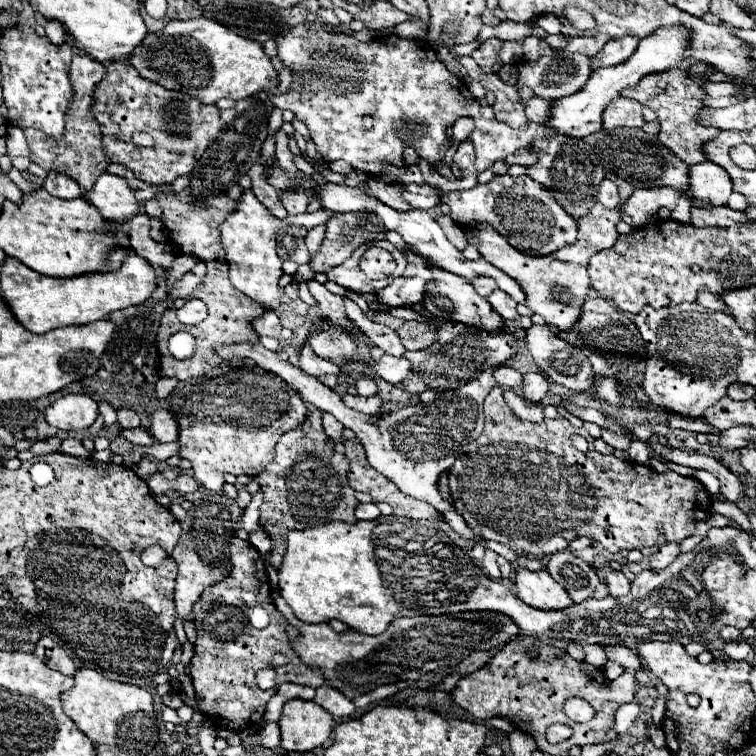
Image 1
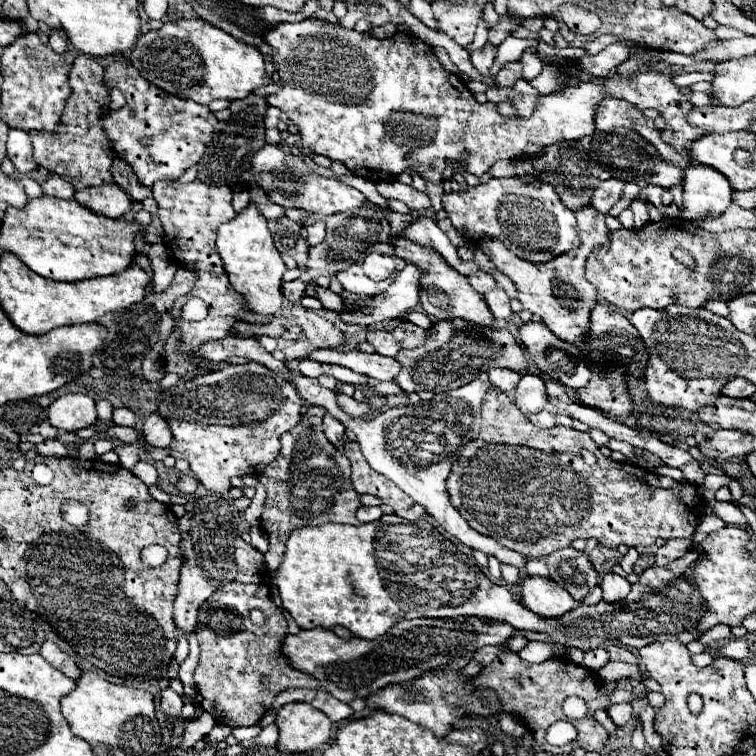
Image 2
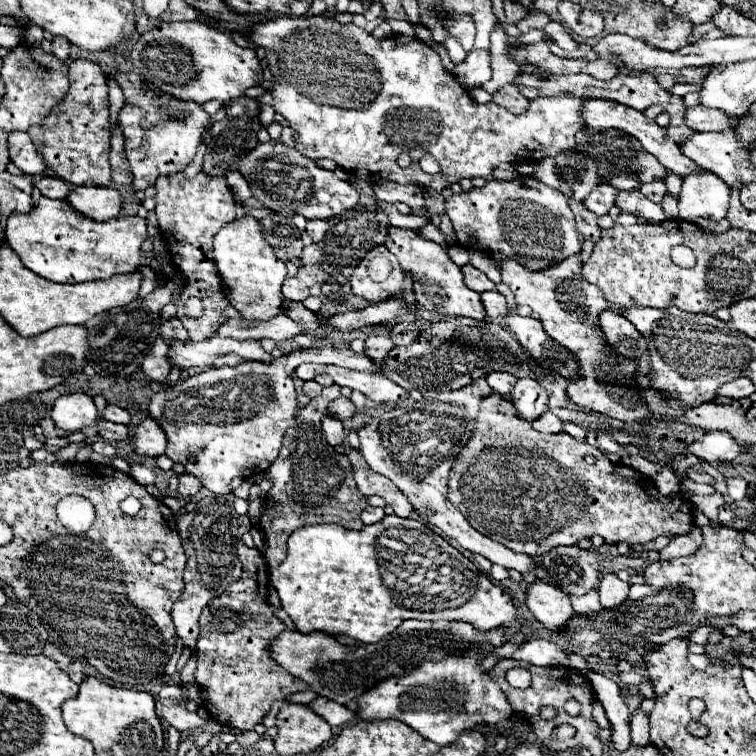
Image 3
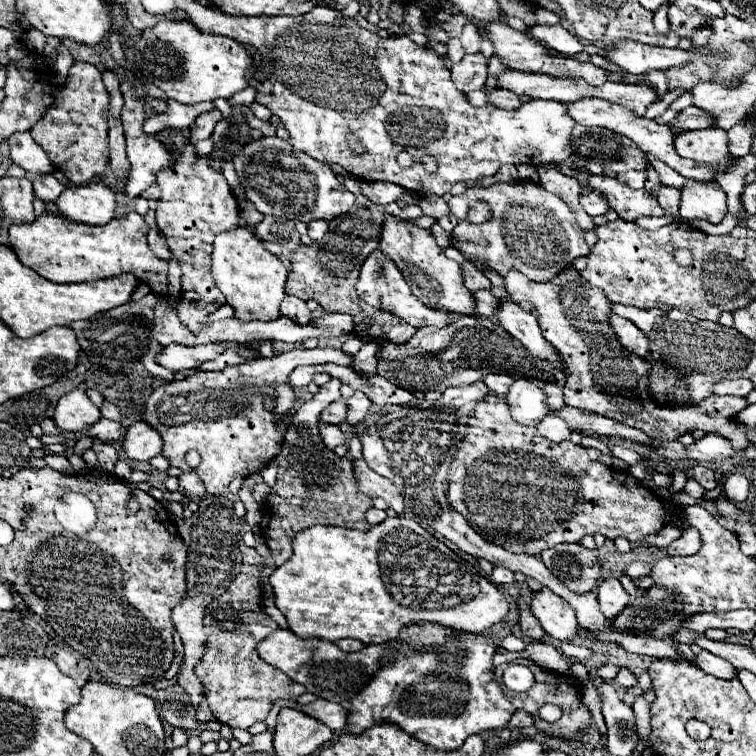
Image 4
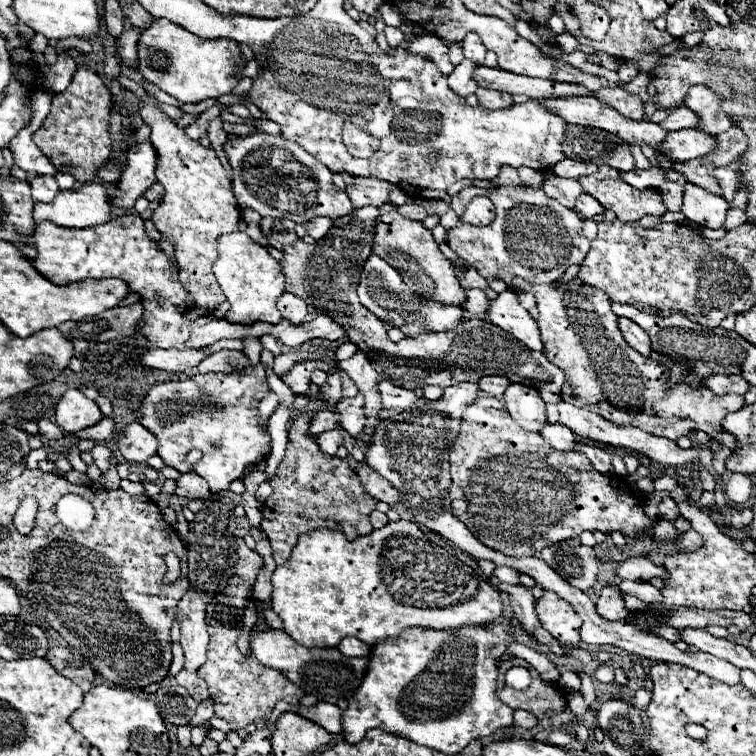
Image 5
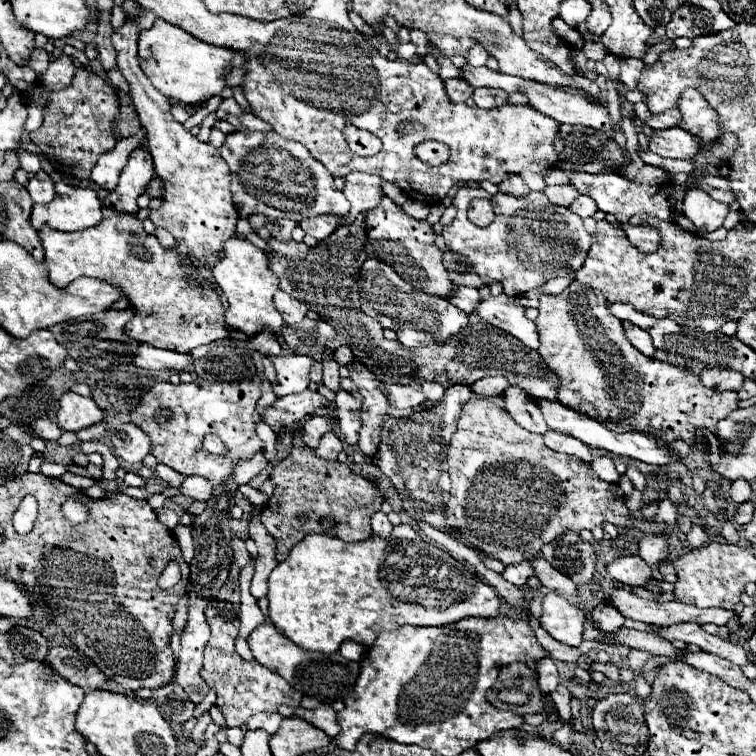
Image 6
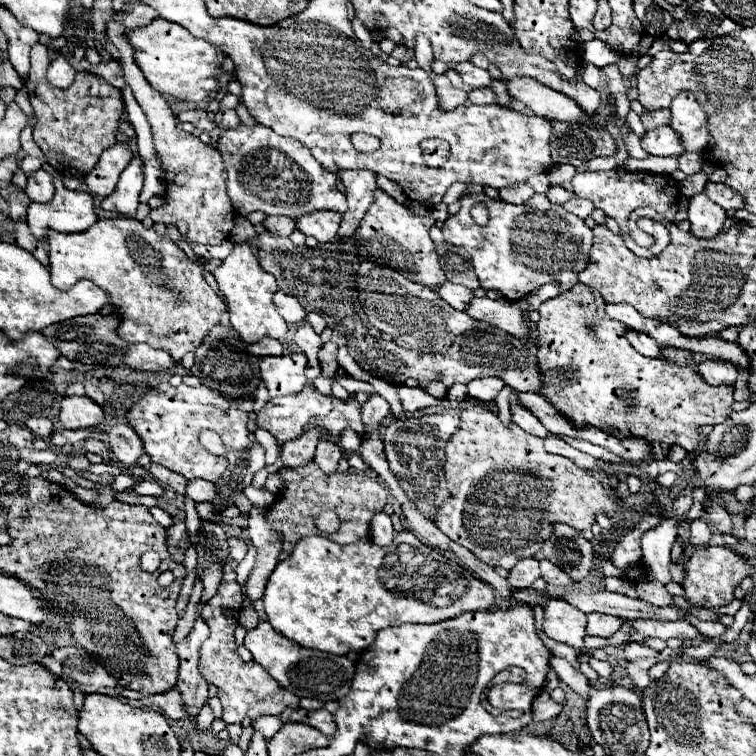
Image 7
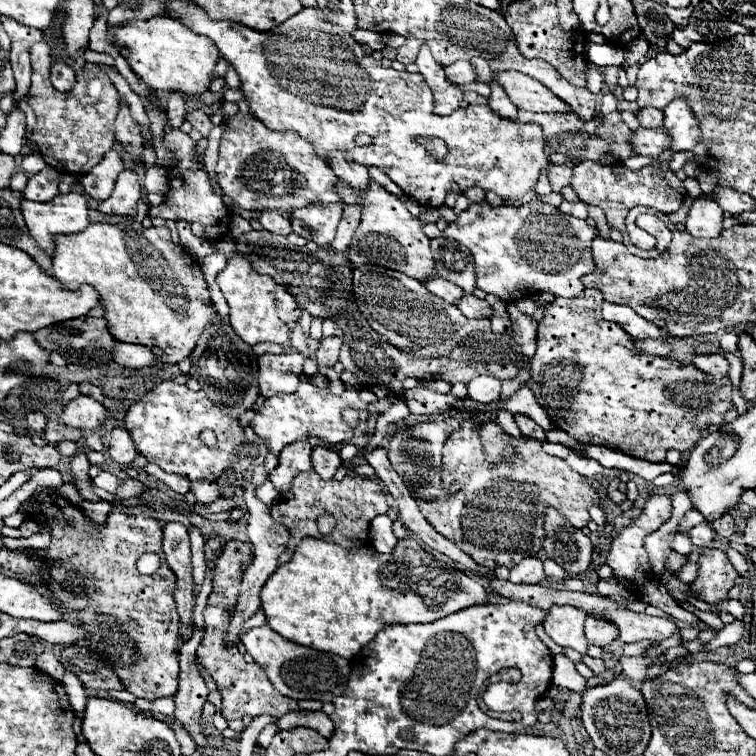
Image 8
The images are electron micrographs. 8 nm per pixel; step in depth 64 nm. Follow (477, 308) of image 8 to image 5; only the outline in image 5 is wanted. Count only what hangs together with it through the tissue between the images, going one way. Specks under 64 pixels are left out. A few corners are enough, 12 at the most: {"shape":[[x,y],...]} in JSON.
{"shape":[[504,290],[486,316],[530,350],[542,352],[536,320]]}

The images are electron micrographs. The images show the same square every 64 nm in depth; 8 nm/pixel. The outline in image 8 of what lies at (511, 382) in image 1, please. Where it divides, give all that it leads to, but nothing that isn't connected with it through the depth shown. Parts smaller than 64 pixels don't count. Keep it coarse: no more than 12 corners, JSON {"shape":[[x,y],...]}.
{"shape":[[476,376],[468,384],[468,396],[488,404],[500,396],[502,382]]}

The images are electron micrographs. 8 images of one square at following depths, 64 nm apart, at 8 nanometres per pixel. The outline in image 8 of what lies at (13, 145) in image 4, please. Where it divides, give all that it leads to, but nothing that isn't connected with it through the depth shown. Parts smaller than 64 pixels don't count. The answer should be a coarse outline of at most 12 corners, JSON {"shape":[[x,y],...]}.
{"shape":[[38,152],[26,154],[22,170],[36,174],[44,170],[46,162]]}

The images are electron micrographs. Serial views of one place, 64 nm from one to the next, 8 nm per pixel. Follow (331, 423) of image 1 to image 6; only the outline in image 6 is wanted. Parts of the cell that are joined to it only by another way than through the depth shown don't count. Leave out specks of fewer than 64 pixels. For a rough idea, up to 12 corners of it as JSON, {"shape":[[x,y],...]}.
{"shape":[[332,432],[324,434],[316,454],[334,462],[342,450],[342,440]]}

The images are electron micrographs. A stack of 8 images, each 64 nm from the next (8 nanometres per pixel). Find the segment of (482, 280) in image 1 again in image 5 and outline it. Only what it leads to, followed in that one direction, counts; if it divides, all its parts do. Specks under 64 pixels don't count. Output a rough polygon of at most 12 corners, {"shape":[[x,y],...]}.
{"shape":[[460,268],[456,276],[464,288],[488,288],[488,282],[472,268]]}

